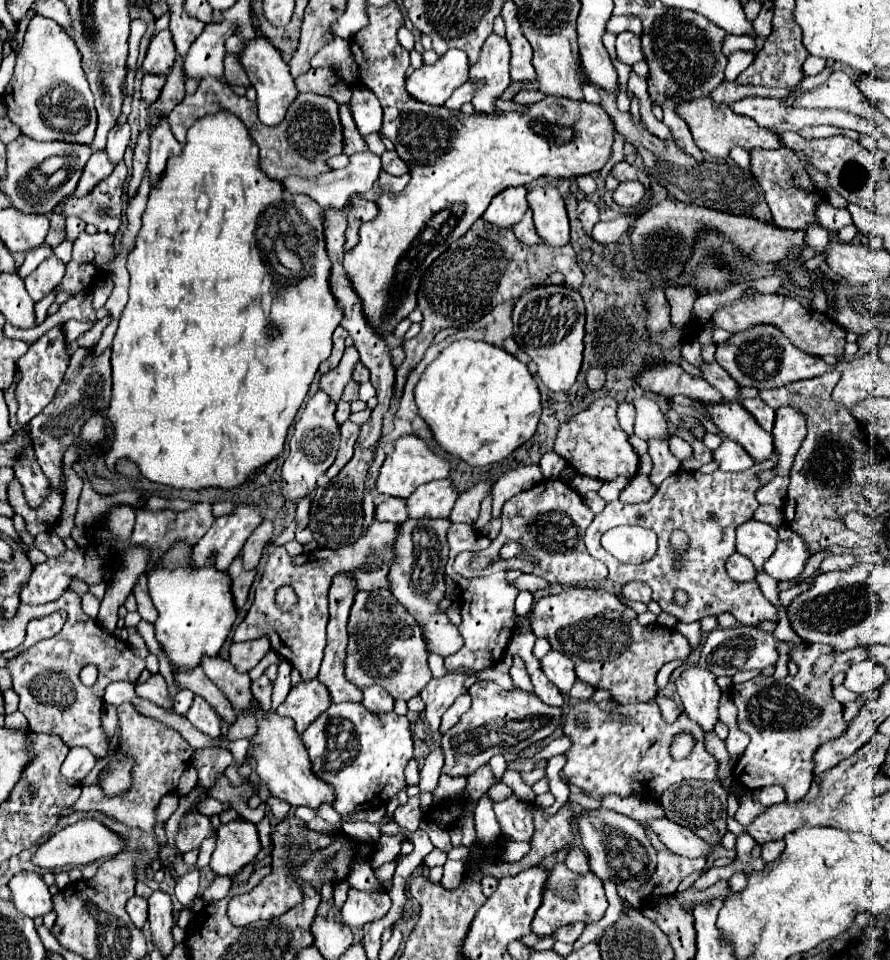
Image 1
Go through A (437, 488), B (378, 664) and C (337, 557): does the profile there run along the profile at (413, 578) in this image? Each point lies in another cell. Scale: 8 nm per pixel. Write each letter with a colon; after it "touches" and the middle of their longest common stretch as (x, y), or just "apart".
A: touches (429, 518)
B: touches (410, 614)
C: touches (390, 557)

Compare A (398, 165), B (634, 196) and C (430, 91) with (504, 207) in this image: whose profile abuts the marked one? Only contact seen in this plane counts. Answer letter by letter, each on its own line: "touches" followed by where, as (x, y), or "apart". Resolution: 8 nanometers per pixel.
A: apart
B: apart
C: apart

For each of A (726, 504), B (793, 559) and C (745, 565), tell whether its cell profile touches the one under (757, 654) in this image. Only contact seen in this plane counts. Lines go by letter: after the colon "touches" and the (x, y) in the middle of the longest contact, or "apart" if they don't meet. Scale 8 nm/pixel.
A: touches (747, 625)
B: apart
C: apart

